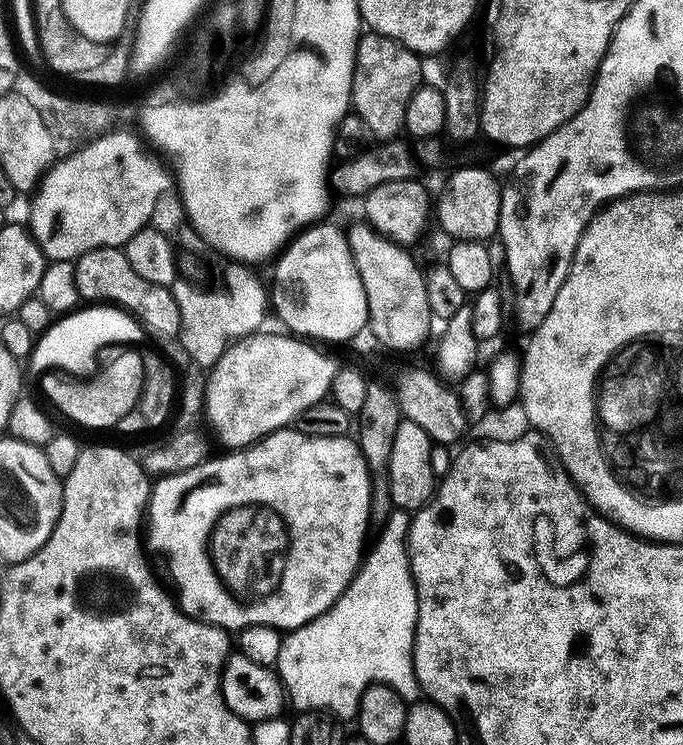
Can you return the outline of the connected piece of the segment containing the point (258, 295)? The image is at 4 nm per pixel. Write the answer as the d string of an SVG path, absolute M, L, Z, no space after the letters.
M235 265L228 278L230 292L226 290L202 290L199 285L189 280L178 278L172 284L171 290L180 314L180 334L178 343L184 347L184 352L196 364L201 364L204 370L211 369L218 362L220 355L226 351L234 340L251 336L261 327L266 312L266 292L263 286L250 274L251 269L245 265Z

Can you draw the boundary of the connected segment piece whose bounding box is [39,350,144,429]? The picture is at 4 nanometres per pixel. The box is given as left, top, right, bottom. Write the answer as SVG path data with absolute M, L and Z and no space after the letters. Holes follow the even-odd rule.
M134 350L118 351L120 353L104 369L101 367L95 375L85 380L65 378L60 374L41 375L40 388L52 399L53 406L62 415L69 416L74 423L81 424L84 428L115 429L120 420L126 418L126 414L130 414L132 407L138 402L144 385L142 355L139 351L130 351ZM92 378L93 380L90 380ZM84 381L86 381L85 384L83 384Z

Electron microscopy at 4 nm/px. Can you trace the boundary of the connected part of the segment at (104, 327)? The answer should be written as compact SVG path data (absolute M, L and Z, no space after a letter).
M94 304L83 308L59 317L47 331L41 333L30 357L31 364L34 364L38 372L57 370L74 376L84 376L97 367L96 360L102 348L114 343L120 344L118 346L130 346L133 345L130 344L132 342L145 339L143 325L135 316L120 307Z

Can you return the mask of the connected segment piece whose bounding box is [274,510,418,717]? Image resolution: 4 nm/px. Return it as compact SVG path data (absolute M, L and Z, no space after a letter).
M403 510L393 511L384 528L375 537L376 545L373 546L372 553L363 557L362 567L336 603L321 616L314 617L309 624L291 629L281 639L278 662L274 668L284 683L287 699L291 703L293 700L298 706L297 709L323 710L329 714L345 712L346 715L355 717L360 710L362 694L369 684L400 686L403 680L415 681L412 644L416 640L418 602L406 547L409 523L409 513Z

